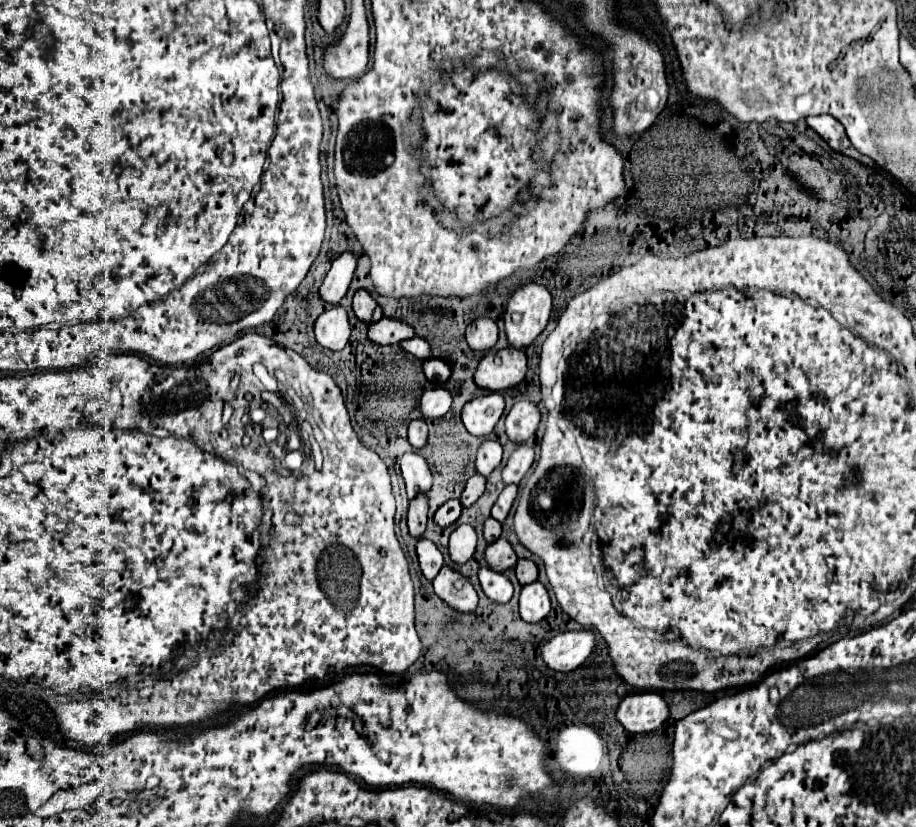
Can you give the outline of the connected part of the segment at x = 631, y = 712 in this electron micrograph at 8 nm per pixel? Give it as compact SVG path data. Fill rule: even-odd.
M637 692L621 700L617 708L617 720L627 732L647 734L655 732L669 718L669 706L657 692Z

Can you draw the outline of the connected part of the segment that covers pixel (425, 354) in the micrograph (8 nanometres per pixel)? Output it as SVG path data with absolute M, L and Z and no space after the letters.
M413 336L413 338L403 340L403 342L399 342L399 344L401 344L401 348L403 348L405 352L409 352L409 354L417 356L419 360L427 360L427 358L431 356L431 352L429 352L429 344L427 344L427 340L425 340L425 338Z

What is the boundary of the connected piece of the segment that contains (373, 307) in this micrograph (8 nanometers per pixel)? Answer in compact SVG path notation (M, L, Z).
M357 290L353 298L353 310L355 316L363 322L377 322L383 318L381 306L375 302L375 298L367 290Z

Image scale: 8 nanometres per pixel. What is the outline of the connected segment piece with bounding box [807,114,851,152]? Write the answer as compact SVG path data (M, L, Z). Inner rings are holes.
M821 114L821 116L809 116L807 124L837 152L845 152L847 148L851 148L851 142L845 134L845 128L839 120L835 120L833 116Z

